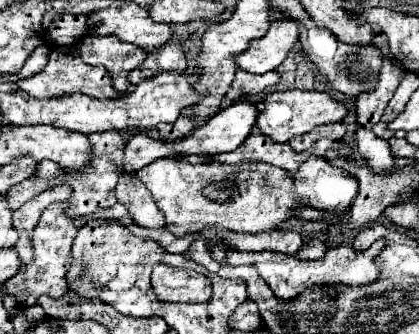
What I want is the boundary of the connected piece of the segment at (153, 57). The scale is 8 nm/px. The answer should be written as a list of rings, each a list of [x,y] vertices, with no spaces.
[[[166,42],[162,48],[156,48],[148,52],[144,64],[134,68],[128,74],[128,80],[132,86],[136,86],[142,78],[154,76],[156,72],[184,72],[186,70],[186,58],[178,42]]]

